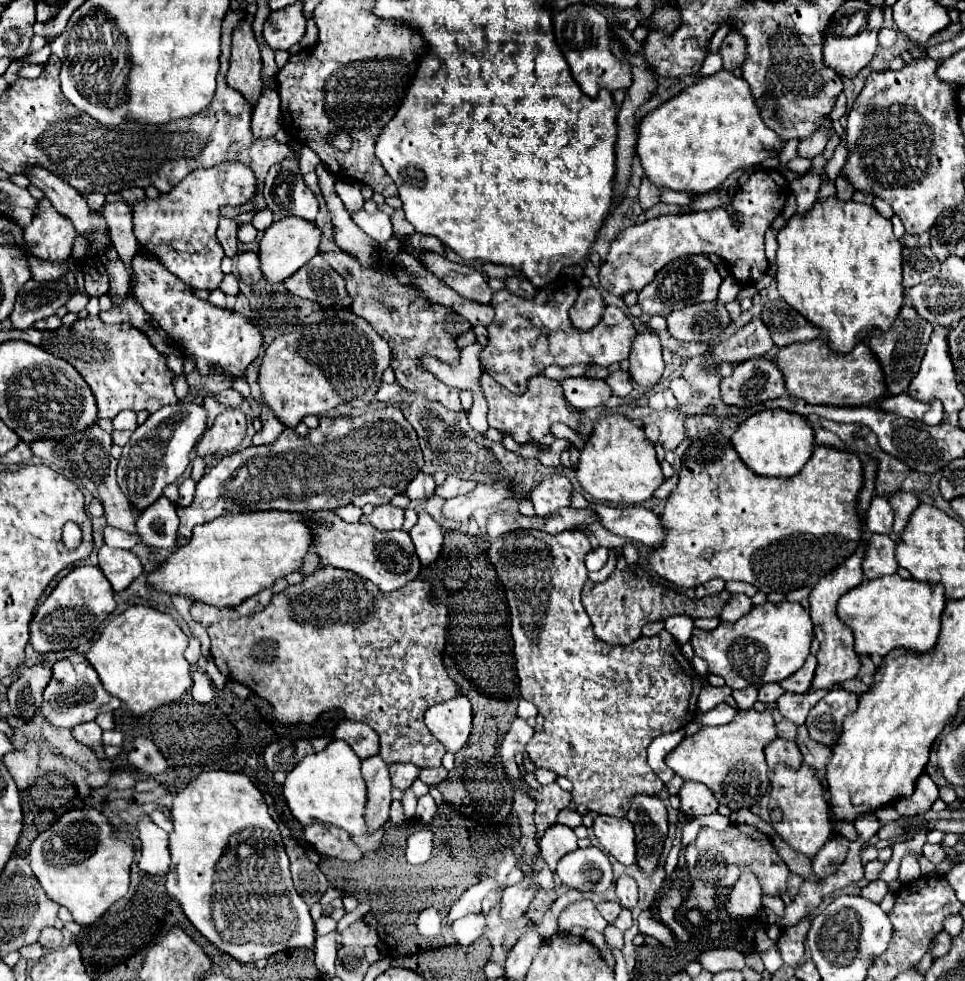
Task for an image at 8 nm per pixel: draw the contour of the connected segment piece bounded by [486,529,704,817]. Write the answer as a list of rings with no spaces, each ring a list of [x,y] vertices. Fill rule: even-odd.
[[[518,529],[502,535],[502,551],[492,551],[488,547],[486,555],[504,585],[510,609],[510,633],[516,647],[514,657],[520,695],[534,703],[544,717],[544,733],[530,739],[526,753],[536,767],[550,769],[572,781],[572,801],[576,805],[582,803],[590,811],[624,817],[632,795],[656,795],[664,789],[664,783],[646,763],[646,749],[654,737],[678,731],[694,719],[696,699],[704,681],[694,673],[692,665],[666,631],[660,631],[654,637],[640,637],[626,647],[610,647],[596,639],[590,617],[580,603],[580,591],[588,579],[584,557],[590,551],[590,541],[580,529],[570,529],[560,535],[548,535],[536,529]]]

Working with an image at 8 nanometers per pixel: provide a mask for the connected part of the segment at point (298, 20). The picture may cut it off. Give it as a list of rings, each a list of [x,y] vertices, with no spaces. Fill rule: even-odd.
[[[294,3],[284,9],[272,11],[264,23],[262,35],[272,49],[288,51],[304,37],[304,31],[306,31],[306,19],[302,13],[302,3]]]

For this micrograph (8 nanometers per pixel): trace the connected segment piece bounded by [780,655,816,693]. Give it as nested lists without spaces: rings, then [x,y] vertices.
[[[810,655],[804,663],[802,669],[798,669],[794,675],[790,675],[790,679],[784,679],[780,683],[780,687],[784,691],[792,691],[792,693],[808,693],[810,685],[812,685],[812,677],[814,677],[814,669],[816,669],[816,657]]]

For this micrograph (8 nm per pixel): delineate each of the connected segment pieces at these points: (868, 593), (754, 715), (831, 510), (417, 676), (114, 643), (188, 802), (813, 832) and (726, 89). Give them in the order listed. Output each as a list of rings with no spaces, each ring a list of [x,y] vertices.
[[[894,573],[890,577],[864,581],[862,585],[848,591],[838,601],[838,617],[854,631],[854,649],[858,655],[884,657],[894,649],[926,653],[936,645],[944,605],[946,597],[940,583],[902,579]]]
[[[738,711],[734,721],[728,725],[702,727],[696,735],[684,737],[684,741],[666,757],[666,765],[684,781],[704,783],[718,803],[730,807],[730,811],[750,809],[768,791],[764,745],[772,739],[776,739],[776,727],[770,711]]]
[[[722,433],[698,437],[682,453],[678,485],[664,503],[660,519],[666,527],[666,539],[650,553],[650,567],[678,587],[698,587],[710,579],[746,581],[762,593],[788,593],[800,587],[812,589],[820,577],[828,575],[860,545],[862,521],[856,513],[856,493],[862,487],[862,463],[850,451],[838,451],[818,445],[812,459],[794,477],[754,475],[730,447]]]
[[[320,567],[318,571],[314,571],[314,575],[304,577],[302,583],[290,585],[288,589],[280,591],[278,595],[274,595],[272,601],[270,601],[270,605],[266,609],[262,609],[260,613],[254,613],[254,615],[244,617],[244,615],[238,615],[234,609],[216,609],[216,607],[210,607],[206,603],[198,603],[196,601],[190,607],[190,615],[210,635],[210,641],[212,641],[210,653],[212,653],[212,659],[214,659],[216,667],[228,679],[234,679],[234,681],[250,687],[256,695],[260,695],[262,699],[266,699],[274,707],[274,719],[276,721],[280,721],[280,723],[292,723],[292,725],[296,725],[296,723],[314,723],[322,713],[340,709],[340,711],[344,711],[344,715],[350,721],[362,721],[362,723],[370,725],[378,733],[378,737],[380,737],[380,757],[388,765],[390,763],[414,763],[420,769],[442,765],[442,757],[444,757],[446,749],[442,749],[442,743],[438,743],[438,739],[434,739],[434,735],[430,735],[428,727],[424,725],[424,713],[426,713],[428,707],[460,695],[460,691],[458,691],[456,683],[448,677],[448,673],[446,673],[446,669],[442,665],[442,651],[444,651],[444,645],[446,645],[448,609],[442,603],[432,601],[430,583],[416,579],[414,583],[408,583],[400,591],[382,593],[382,591],[378,591],[378,587],[374,587],[374,583],[362,579],[360,575],[356,575],[352,571],[334,569],[334,567]]]
[[[132,605],[104,627],[100,639],[86,651],[86,659],[110,695],[124,701],[134,715],[144,715],[154,707],[176,701],[192,687],[190,665],[184,659],[186,647],[188,637],[168,613]]]
[[[206,771],[174,795],[170,812],[174,831],[170,833],[172,867],[166,875],[166,891],[180,903],[184,915],[210,943],[242,963],[266,959],[274,951],[314,947],[314,921],[308,905],[292,885],[280,829],[268,813],[262,791],[248,775]]]
[[[780,763],[770,775],[770,823],[776,833],[798,853],[814,857],[824,843],[832,839],[830,805],[824,797],[824,787],[816,769],[802,763],[798,769]]]
[[[720,71],[712,77],[702,77],[696,85],[650,111],[638,125],[636,153],[640,157],[644,175],[656,187],[684,193],[708,193],[722,185],[736,169],[758,165],[768,155],[776,155],[780,147],[784,147],[784,141],[764,125],[748,83],[734,77],[732,71]]]

